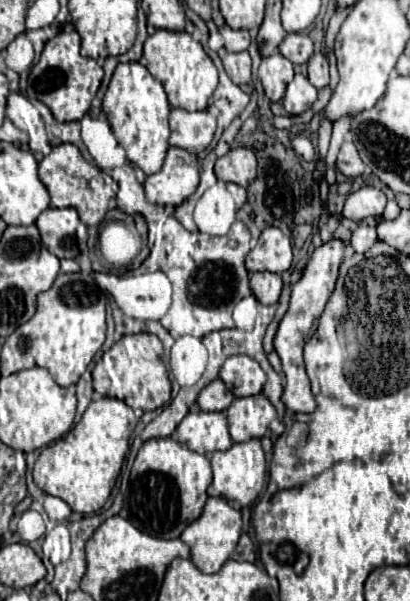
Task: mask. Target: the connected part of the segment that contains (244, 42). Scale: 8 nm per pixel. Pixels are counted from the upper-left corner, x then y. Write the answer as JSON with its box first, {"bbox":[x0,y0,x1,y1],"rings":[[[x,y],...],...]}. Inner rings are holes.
{"bbox":[219,24,251,52],"rings":[[[225,24],[219,28],[219,32],[225,38],[225,50],[227,52],[243,52],[251,44],[251,36],[247,30],[233,30]]]}

